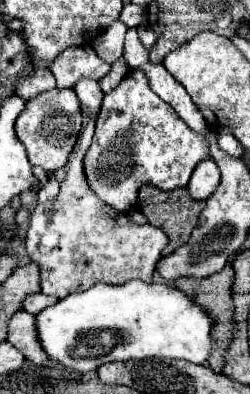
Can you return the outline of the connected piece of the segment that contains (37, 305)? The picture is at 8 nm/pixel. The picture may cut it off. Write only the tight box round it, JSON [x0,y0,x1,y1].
[22,293,58,315]

